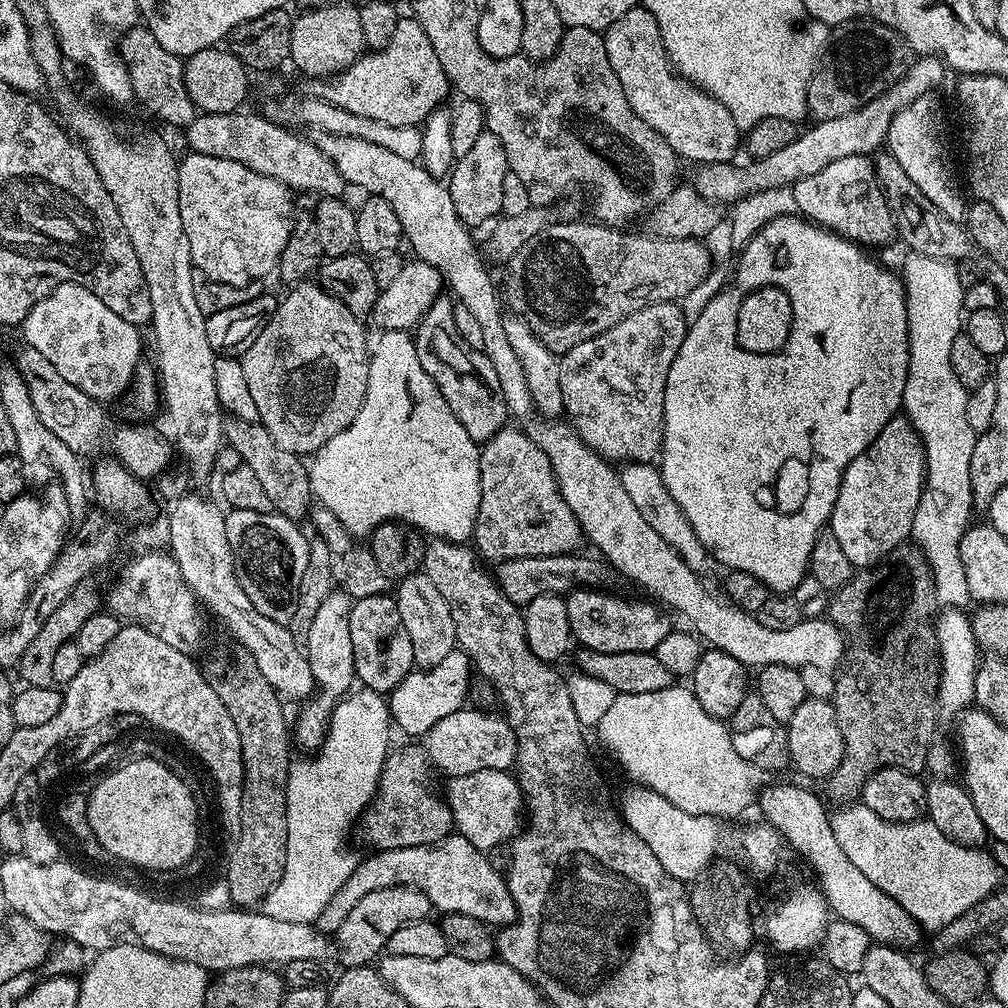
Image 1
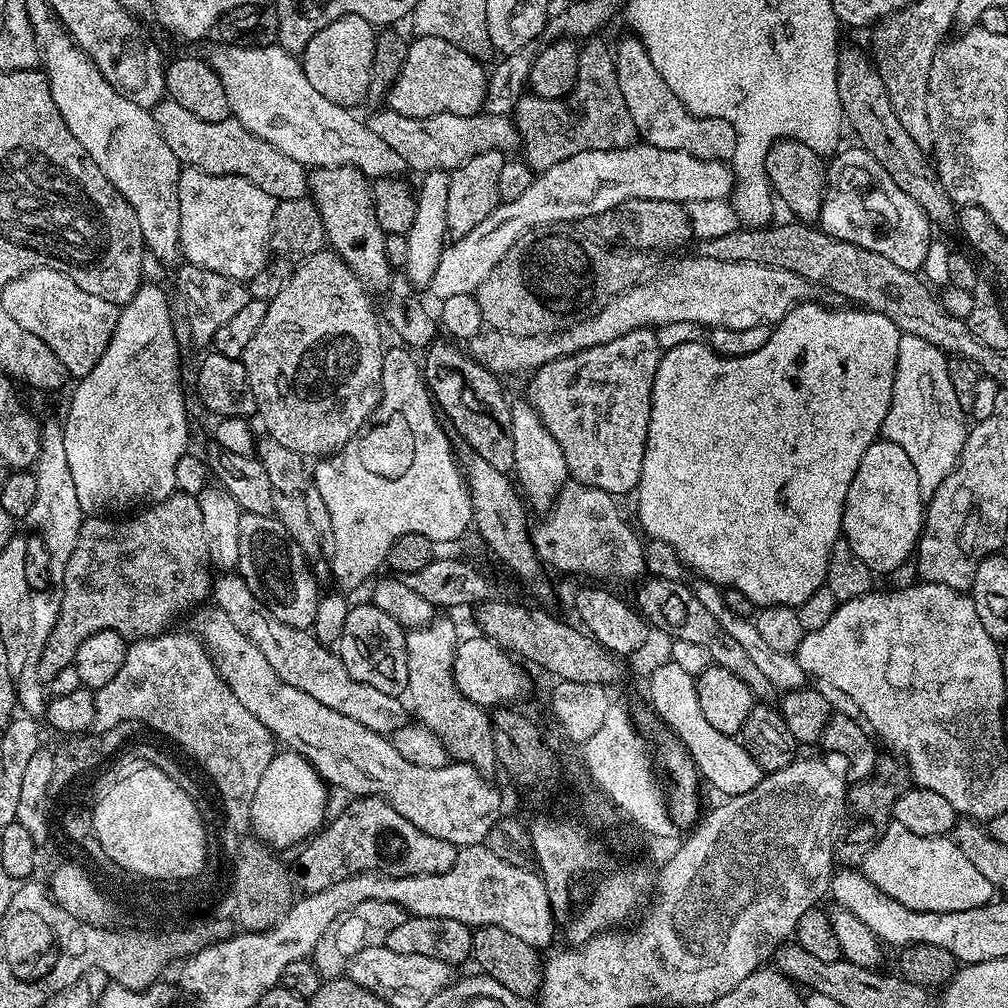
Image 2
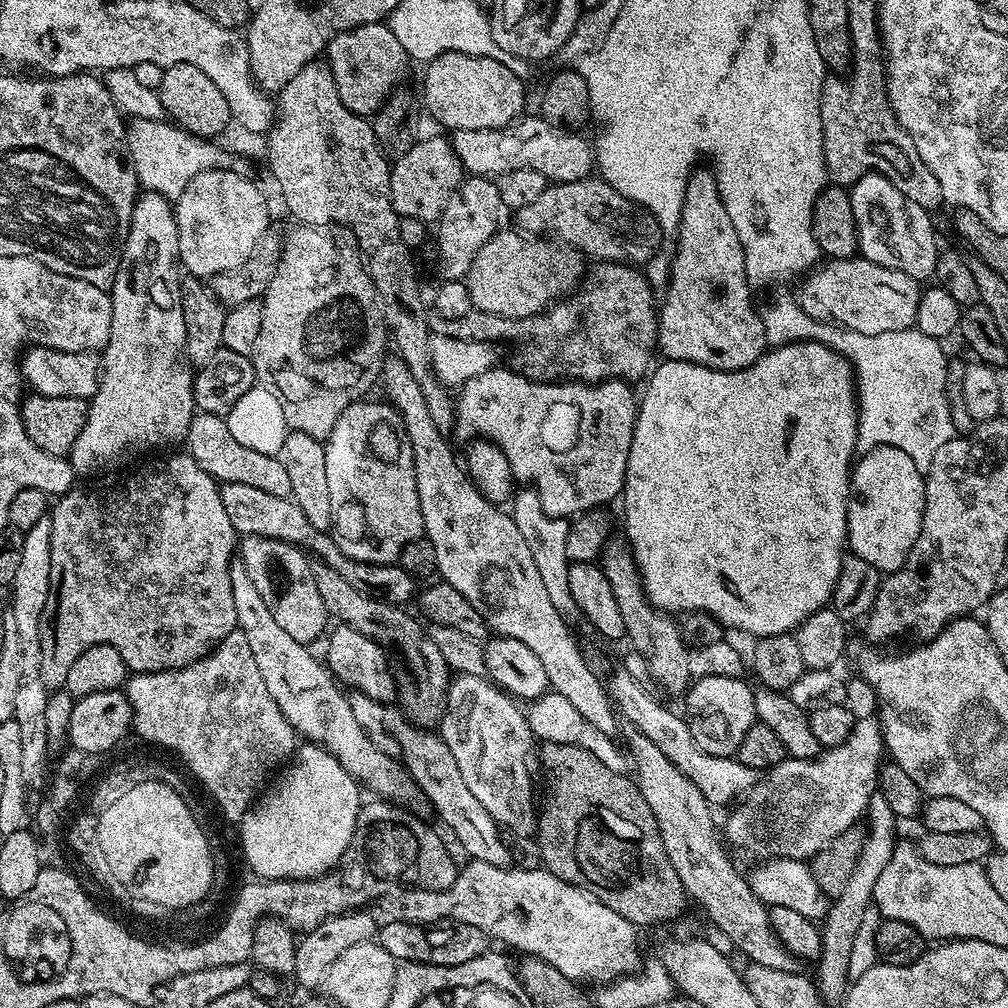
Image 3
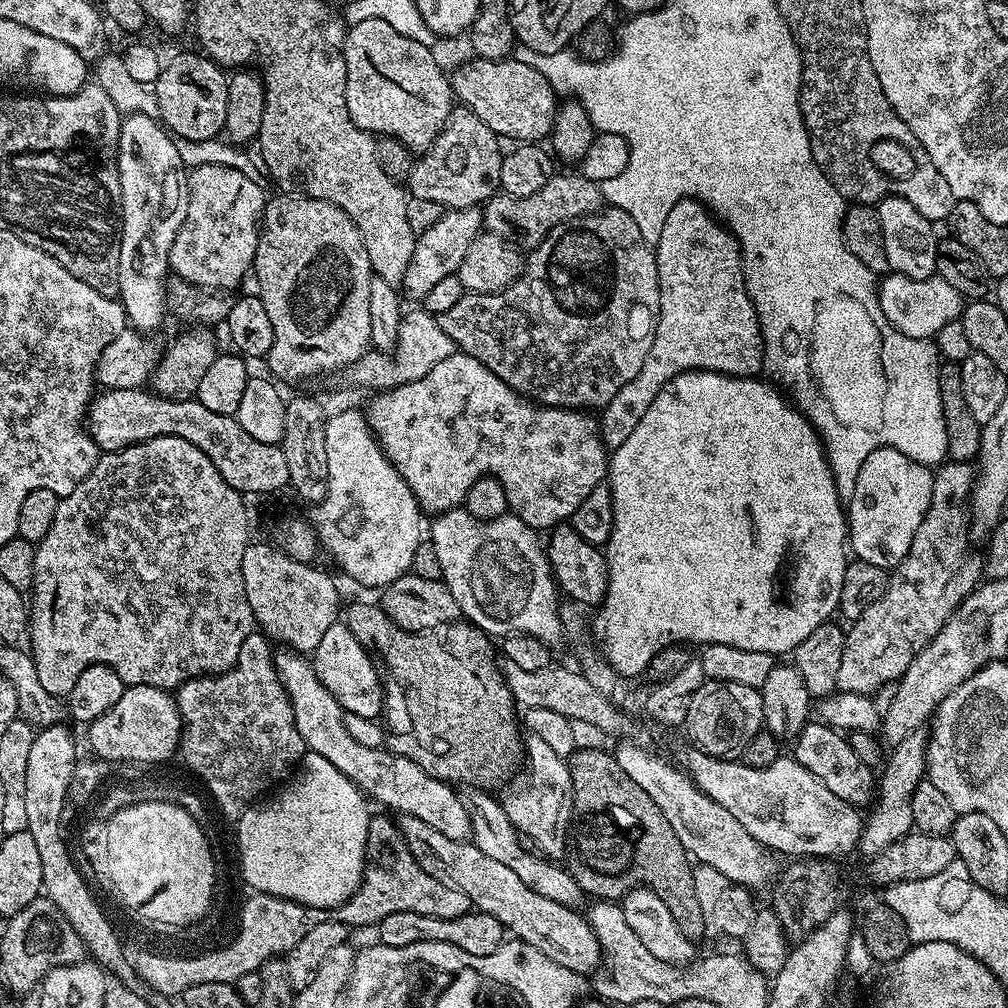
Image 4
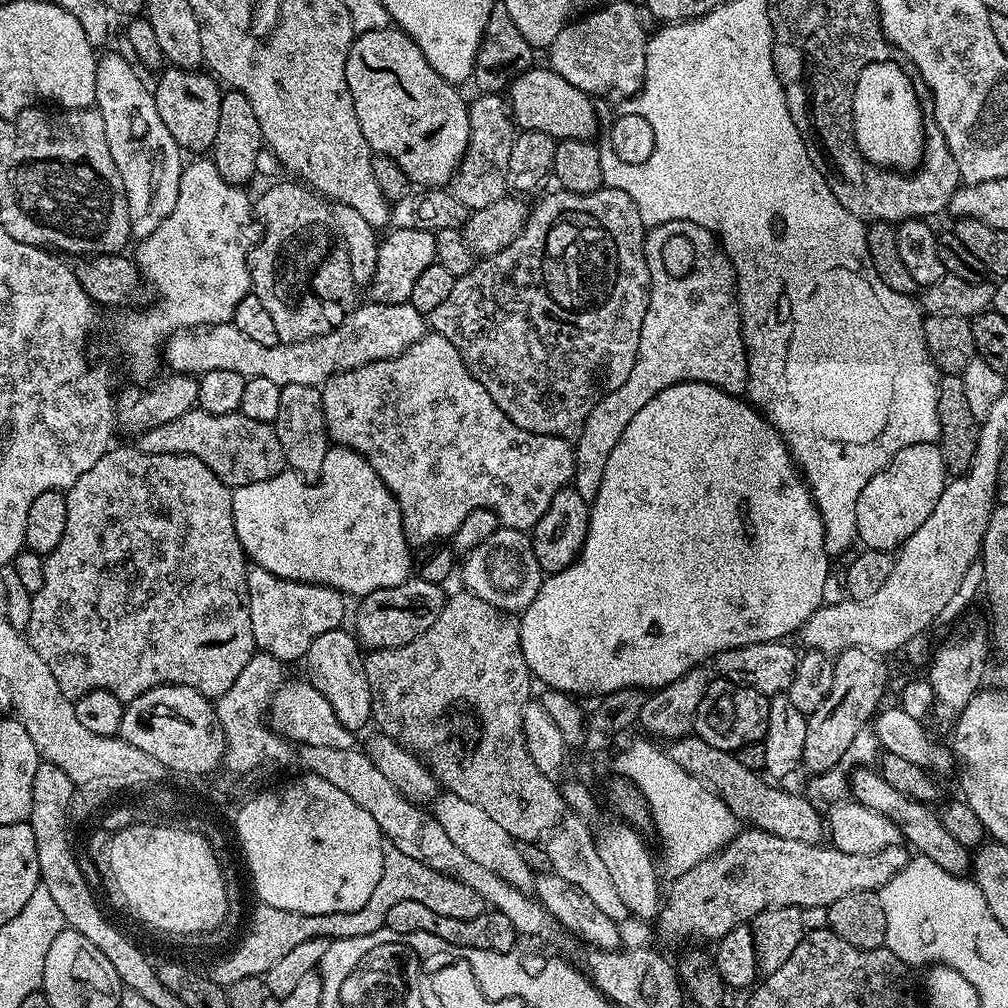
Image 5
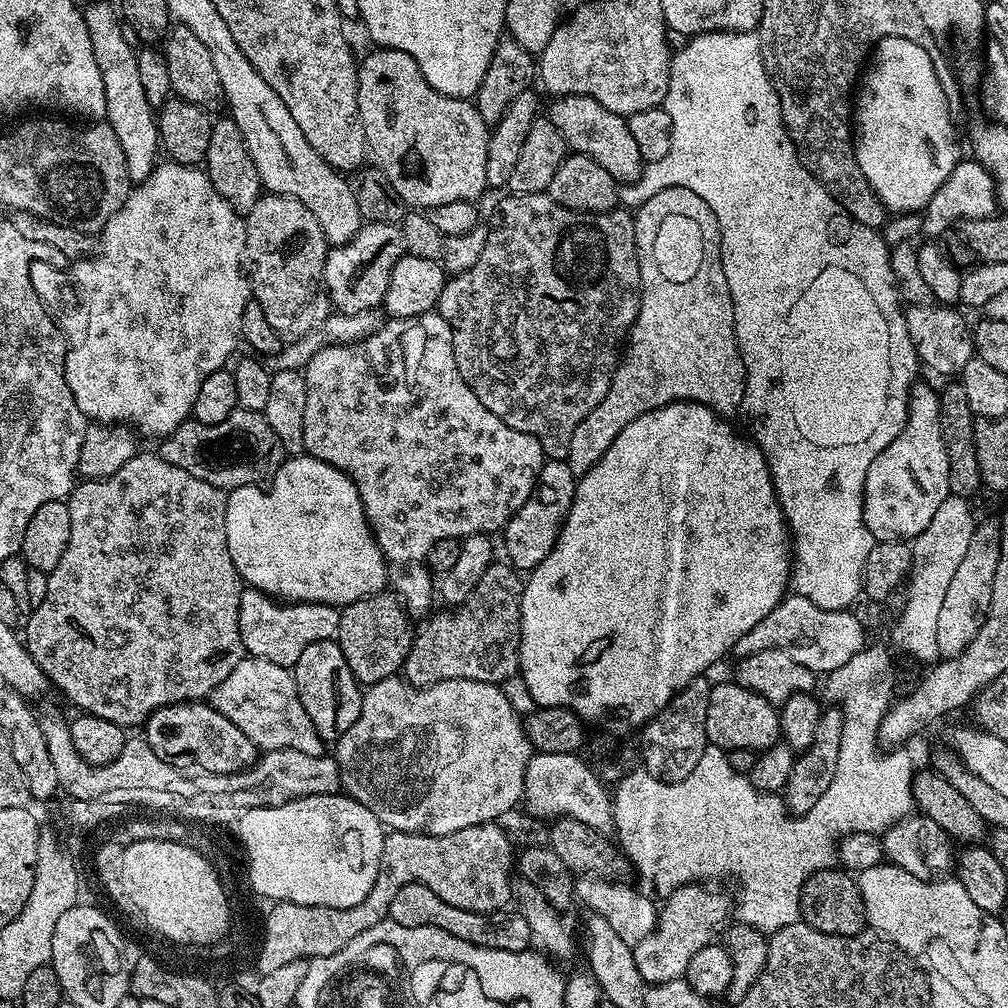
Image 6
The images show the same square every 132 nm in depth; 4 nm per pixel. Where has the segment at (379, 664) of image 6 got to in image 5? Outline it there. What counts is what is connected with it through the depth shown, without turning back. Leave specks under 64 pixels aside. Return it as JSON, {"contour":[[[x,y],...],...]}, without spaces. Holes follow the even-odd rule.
{"contour":[[[415,578],[403,580],[398,586],[386,590],[374,590],[359,601],[360,609],[356,612],[354,635],[365,649],[397,648],[414,642],[430,626],[434,626],[438,614],[446,599],[445,589],[434,582],[422,582]]]}

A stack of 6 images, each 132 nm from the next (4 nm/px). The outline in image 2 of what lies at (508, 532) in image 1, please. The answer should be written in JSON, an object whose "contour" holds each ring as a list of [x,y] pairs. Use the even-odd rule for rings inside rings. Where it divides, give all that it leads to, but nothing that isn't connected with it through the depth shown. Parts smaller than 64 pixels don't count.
{"contour":[[[577,482],[565,483],[557,491],[554,507],[546,516],[548,520],[530,532],[540,560],[545,565],[553,564],[560,572],[566,572],[562,574],[585,572],[600,580],[639,581],[646,572],[646,548],[640,545],[641,537],[638,534],[636,537],[616,504],[619,504],[617,497],[609,492]]]}

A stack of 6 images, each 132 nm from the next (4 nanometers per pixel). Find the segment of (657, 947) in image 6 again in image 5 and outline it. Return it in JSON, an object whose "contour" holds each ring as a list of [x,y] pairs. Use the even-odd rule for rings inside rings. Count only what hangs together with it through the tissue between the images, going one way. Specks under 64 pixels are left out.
{"contour":[[[755,826],[749,827],[747,830],[749,832],[744,832],[744,830],[737,831],[736,837],[734,837],[725,848],[721,848],[719,852],[708,856],[702,862],[690,866],[690,870],[686,870],[686,874],[675,877],[675,879],[671,881],[672,889],[670,889],[669,892],[667,889],[666,899],[663,901],[658,917],[660,932],[666,939],[688,940],[684,942],[708,942],[704,940],[715,942],[721,940],[736,924],[748,924],[759,912],[767,908],[799,908],[801,910],[820,908],[820,910],[826,910],[831,904],[838,902],[838,898],[846,898],[846,894],[854,894],[855,892],[876,892],[883,884],[890,882],[890,878],[894,878],[894,874],[901,872],[903,868],[908,865],[910,859],[909,849],[900,844],[888,846],[886,850],[878,850],[878,854],[846,854],[842,850],[829,846],[827,843],[807,844],[806,842],[795,840],[794,838],[782,838],[778,834],[765,832]]]}

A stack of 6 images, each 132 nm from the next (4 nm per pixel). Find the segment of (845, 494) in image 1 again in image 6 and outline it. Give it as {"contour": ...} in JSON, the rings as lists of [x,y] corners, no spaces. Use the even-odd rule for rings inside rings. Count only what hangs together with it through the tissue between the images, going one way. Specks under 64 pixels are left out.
{"contour":[[[913,383],[908,393],[908,417],[894,442],[870,462],[864,483],[862,514],[873,541],[912,542],[928,531],[938,506],[949,496],[946,442],[940,425],[940,398],[928,384]]]}

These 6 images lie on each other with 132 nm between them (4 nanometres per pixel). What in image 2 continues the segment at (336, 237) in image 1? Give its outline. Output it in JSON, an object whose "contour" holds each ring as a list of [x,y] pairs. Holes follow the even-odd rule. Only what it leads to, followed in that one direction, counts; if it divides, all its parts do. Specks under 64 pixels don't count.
{"contour":[[[294,198],[281,200],[274,210],[273,237],[270,241],[270,259],[264,269],[254,278],[247,281],[248,294],[253,300],[270,301],[290,282],[294,270],[310,254],[321,251],[325,247],[326,237],[322,226],[322,214],[318,214],[316,204],[310,198]]]}

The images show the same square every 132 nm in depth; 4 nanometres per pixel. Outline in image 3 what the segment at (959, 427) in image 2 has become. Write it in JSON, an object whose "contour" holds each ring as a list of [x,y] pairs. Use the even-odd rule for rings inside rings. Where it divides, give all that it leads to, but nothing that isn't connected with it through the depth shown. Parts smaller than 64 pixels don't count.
{"contour":[[[795,299],[780,300],[769,312],[763,313],[764,329],[769,345],[779,346],[793,344],[799,340],[819,340],[827,348],[841,352],[852,365],[856,381],[858,397],[858,411],[856,413],[856,451],[863,454],[874,450],[880,444],[898,446],[898,450],[906,450],[910,458],[914,458],[914,466],[918,470],[928,473],[932,465],[934,453],[941,446],[946,446],[954,435],[950,406],[946,398],[946,370],[949,357],[944,356],[944,348],[939,339],[927,336],[917,330],[906,332],[887,332],[886,334],[858,334],[848,328],[841,328],[839,324],[814,320],[800,309]]]}

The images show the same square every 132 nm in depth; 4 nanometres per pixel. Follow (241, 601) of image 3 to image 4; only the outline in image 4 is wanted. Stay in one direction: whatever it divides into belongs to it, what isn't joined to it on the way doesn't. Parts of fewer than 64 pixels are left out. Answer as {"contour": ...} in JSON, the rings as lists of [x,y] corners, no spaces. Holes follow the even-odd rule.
{"contour":[[[291,650],[280,651],[274,654],[275,668],[291,704],[291,712],[296,728],[298,728],[298,732],[300,732],[300,736],[302,736],[309,751],[321,754],[328,762],[333,762],[334,766],[337,766],[342,773],[346,774],[361,788],[362,792],[369,795],[372,793],[380,803],[392,808],[396,811],[396,814],[422,818],[422,822],[434,826],[434,830],[446,834],[446,838],[468,840],[471,837],[472,816],[453,785],[449,784],[447,780],[439,780],[430,774],[426,774],[426,770],[422,770],[422,766],[418,766],[418,762],[410,762],[410,758],[402,758],[391,749],[358,744],[345,727],[344,718],[346,714],[343,708],[334,696],[326,690],[326,686],[322,685],[311,663],[297,652]]]}

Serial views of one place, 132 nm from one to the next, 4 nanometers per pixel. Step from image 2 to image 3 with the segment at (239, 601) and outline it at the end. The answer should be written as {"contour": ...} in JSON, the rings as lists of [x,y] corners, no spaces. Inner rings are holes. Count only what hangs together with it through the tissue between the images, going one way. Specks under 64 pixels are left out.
{"contour":[[[349,691],[347,698],[360,726],[372,732],[393,735],[398,740],[402,763],[412,776],[412,781],[423,797],[425,794],[424,798],[434,812],[440,815],[441,822],[456,835],[457,842],[469,852],[468,856],[492,866],[509,867],[513,858],[504,844],[501,825],[496,824],[494,818],[490,818],[486,809],[470,794],[462,773],[458,771],[458,762],[454,762],[454,754],[450,754],[450,746],[446,746],[444,739],[435,731],[413,722],[399,707],[392,704],[370,703],[361,692]]]}

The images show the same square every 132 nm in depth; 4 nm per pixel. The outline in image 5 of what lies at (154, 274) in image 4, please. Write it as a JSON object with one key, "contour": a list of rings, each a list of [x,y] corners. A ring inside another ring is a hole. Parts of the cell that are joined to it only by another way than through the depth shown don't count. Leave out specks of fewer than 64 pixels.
{"contour":[[[108,52],[97,59],[94,107],[102,114],[106,143],[110,145],[114,166],[118,166],[118,178],[122,178],[132,236],[143,238],[162,226],[178,202],[182,150],[178,142],[170,138],[170,130],[166,130],[166,122],[162,122],[158,114],[153,89],[144,85],[137,65],[124,56]]]}

